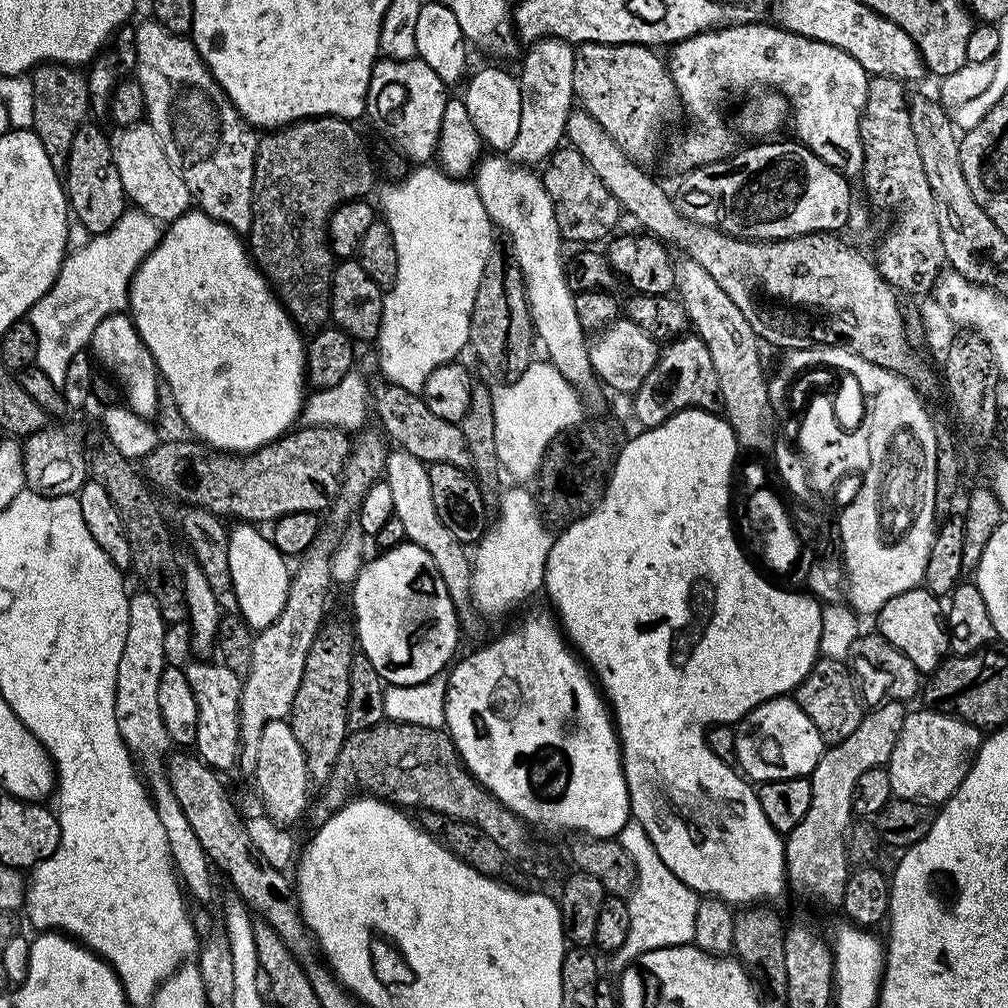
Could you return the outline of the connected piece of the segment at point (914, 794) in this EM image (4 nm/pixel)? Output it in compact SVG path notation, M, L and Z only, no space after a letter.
M909 711L905 715L902 734L894 742L894 754L890 754L886 767L895 799L922 800L925 804L940 806L956 793L972 769L982 743L982 732L959 716L923 711Z

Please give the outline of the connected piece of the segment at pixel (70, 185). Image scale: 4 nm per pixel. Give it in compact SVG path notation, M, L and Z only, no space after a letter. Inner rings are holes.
M86 122L74 134L68 160L62 169L64 195L68 198L71 215L82 226L86 226L89 237L104 235L120 218L126 209L126 197L122 178L118 178L118 166L112 153L113 141L93 122Z

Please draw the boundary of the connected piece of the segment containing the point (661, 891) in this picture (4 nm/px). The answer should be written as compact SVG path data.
M628 819L626 826L622 826L618 839L632 859L632 865L636 867L636 882L627 897L630 934L626 934L626 942L622 942L622 946L614 953L617 965L631 964L633 960L655 948L693 943L695 914L700 904L697 893L692 892L686 882L679 880L670 870L670 866L662 862L662 858L658 858L658 850L654 850L646 830L642 830L637 820Z

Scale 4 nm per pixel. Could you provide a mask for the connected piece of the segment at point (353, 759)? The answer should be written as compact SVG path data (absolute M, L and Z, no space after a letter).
M385 722L370 726L370 730L349 732L342 754L338 754L338 762L334 762L334 770L321 792L324 793L310 804L310 816L312 812L316 826L325 824L357 793L367 794L404 810L420 808L424 812L436 812L442 818L478 826L486 838L502 846L515 867L538 880L548 880L560 870L558 861L550 860L544 849L532 844L531 833L520 817L474 779L444 728Z

